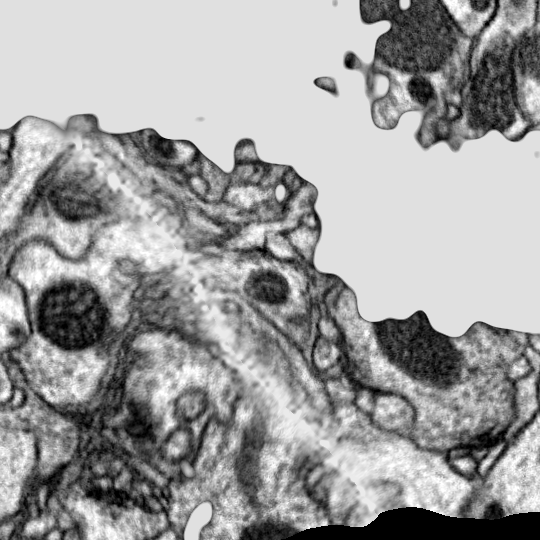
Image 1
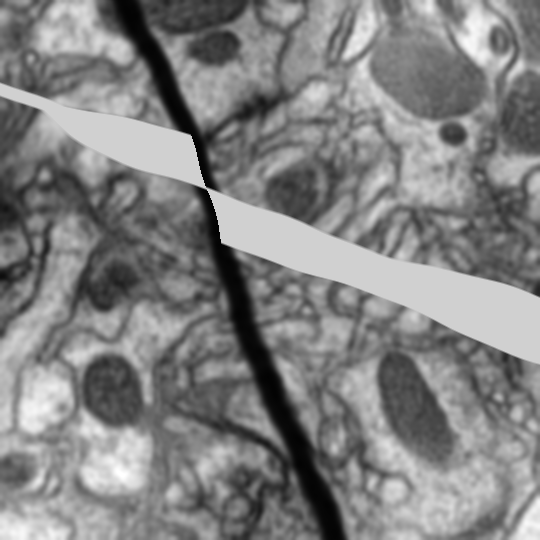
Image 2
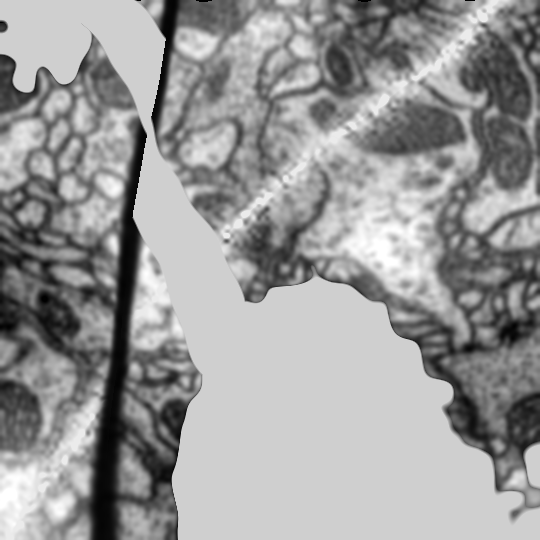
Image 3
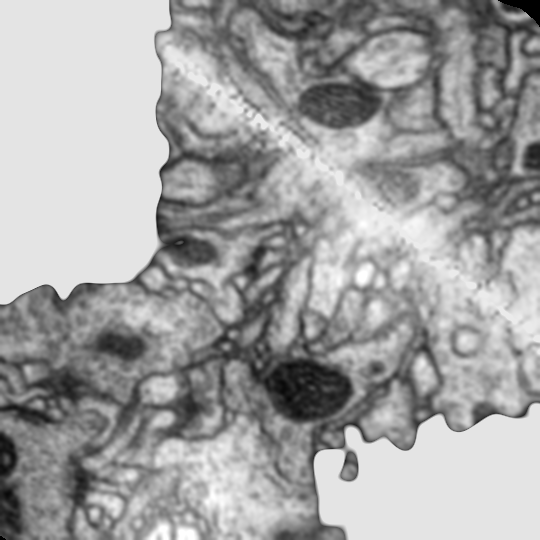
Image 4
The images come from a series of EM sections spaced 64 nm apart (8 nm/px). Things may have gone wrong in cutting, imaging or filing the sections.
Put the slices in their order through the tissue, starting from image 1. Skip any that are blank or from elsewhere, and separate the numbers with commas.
1, 2, 3, 4

